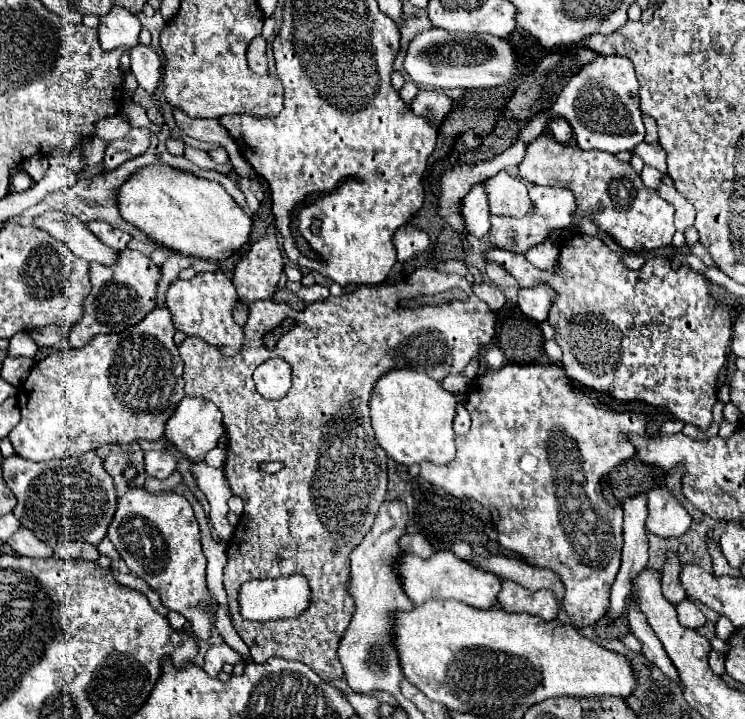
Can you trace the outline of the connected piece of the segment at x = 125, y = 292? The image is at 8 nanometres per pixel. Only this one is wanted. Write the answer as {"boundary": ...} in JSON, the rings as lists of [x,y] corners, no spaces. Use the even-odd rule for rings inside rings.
{"boundary":[[[130,248],[120,252],[120,260],[116,262],[116,266],[90,264],[92,292],[88,294],[88,300],[84,302],[84,308],[86,308],[84,320],[80,320],[80,324],[74,324],[70,328],[70,334],[68,334],[70,346],[82,348],[96,334],[124,332],[126,328],[144,320],[144,316],[150,314],[156,306],[156,288],[158,288],[160,276],[162,276],[160,268],[148,256]]]}

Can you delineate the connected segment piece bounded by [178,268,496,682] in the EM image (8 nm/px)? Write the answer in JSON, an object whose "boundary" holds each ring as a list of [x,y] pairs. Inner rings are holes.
{"boundary":[[[418,268],[412,276],[398,284],[360,286],[352,292],[312,302],[302,312],[294,310],[286,302],[274,302],[272,298],[256,300],[248,306],[248,320],[242,326],[244,344],[234,358],[222,356],[216,346],[206,344],[198,336],[188,336],[178,346],[184,360],[186,396],[210,400],[224,414],[224,428],[228,436],[224,474],[232,494],[244,500],[244,512],[226,552],[228,564],[224,568],[224,588],[228,592],[232,624],[250,648],[254,662],[262,664],[268,658],[278,656],[308,664],[322,680],[332,682],[344,676],[338,660],[338,644],[354,614],[354,598],[348,592],[350,552],[372,528],[378,508],[386,500],[384,496],[388,484],[388,456],[374,436],[368,408],[376,380],[396,368],[414,368],[426,372],[436,382],[442,382],[448,374],[462,372],[474,354],[478,356],[480,348],[492,340],[494,324],[496,314],[482,300],[476,300],[466,278],[434,268]],[[284,320],[294,320],[294,328],[282,334],[274,348],[266,348],[262,338],[282,326]],[[270,358],[284,358],[292,366],[292,388],[280,400],[262,398],[252,380],[256,366]],[[274,460],[282,460],[284,468],[276,474],[264,476],[260,464]],[[292,574],[308,578],[312,592],[308,608],[298,618],[250,622],[240,616],[238,590],[244,582]]]}

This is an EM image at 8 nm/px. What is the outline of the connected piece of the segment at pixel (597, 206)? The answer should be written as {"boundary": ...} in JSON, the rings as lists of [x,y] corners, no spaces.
{"boundary":[[[548,130],[526,146],[526,156],[518,164],[518,176],[538,186],[566,186],[572,190],[576,196],[574,224],[578,226],[580,218],[588,218],[626,250],[642,252],[670,246],[676,232],[672,204],[660,200],[652,188],[644,186],[630,162],[622,162],[608,152],[586,152],[576,142],[558,144]]]}

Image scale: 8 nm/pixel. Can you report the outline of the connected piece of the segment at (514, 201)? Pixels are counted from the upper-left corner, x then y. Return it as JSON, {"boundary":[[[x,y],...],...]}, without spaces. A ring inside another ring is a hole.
{"boundary":[[[500,170],[496,176],[484,180],[484,188],[488,194],[490,214],[524,216],[524,212],[528,212],[528,208],[532,208],[532,202],[528,200],[526,184],[510,174],[506,174],[506,170]]]}

